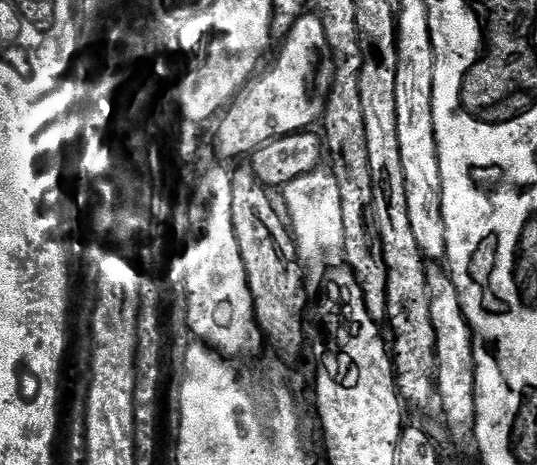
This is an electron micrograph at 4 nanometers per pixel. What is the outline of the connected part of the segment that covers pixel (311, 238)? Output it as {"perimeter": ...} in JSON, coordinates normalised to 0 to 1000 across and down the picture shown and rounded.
{"perimeter":[[[594,361],[577,374],[562,376],[544,387],[529,402],[533,415],[533,452],[538,484],[555,533],[557,548],[592,555],[598,546],[635,540],[641,525],[641,473],[633,473],[633,404],[626,396],[620,372],[613,363]]]}

